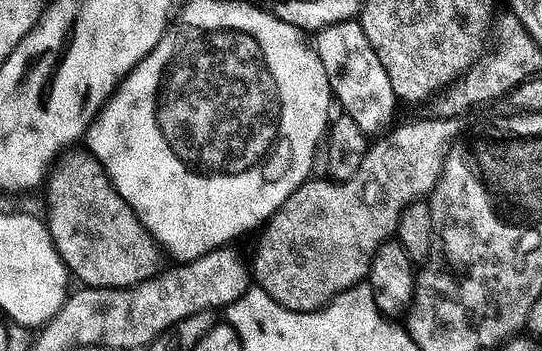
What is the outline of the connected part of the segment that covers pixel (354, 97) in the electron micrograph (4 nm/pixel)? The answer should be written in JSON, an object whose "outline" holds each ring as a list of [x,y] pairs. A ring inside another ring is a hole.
{"outline":[[[361,20],[336,23],[336,27],[328,27],[323,33],[317,34],[316,52],[318,58],[324,63],[324,71],[330,76],[330,92],[333,100],[337,104],[338,101],[342,104],[341,112],[347,117],[356,119],[356,124],[360,126],[360,131],[364,131],[369,138],[374,139],[379,135],[385,134],[389,127],[395,124],[394,117],[397,107],[400,107],[400,102],[395,95],[392,81],[380,61],[380,55],[376,55],[372,43],[368,43],[368,35],[364,35],[364,27]]]}

